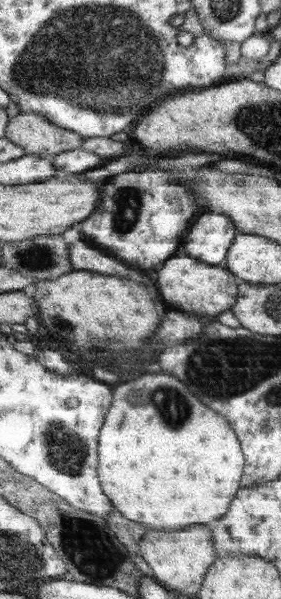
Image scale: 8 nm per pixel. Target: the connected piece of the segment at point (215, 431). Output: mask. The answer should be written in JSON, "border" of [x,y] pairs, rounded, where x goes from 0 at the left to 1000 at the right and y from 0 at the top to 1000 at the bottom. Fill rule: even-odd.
{"border":[[[584,619],[552,623],[520,623],[484,633],[441,636],[434,641],[406,644],[402,674],[381,693],[381,701],[359,716],[352,730],[356,756],[352,756],[352,798],[370,820],[384,823],[384,830],[399,830],[399,845],[427,853],[441,863],[498,873],[523,881],[555,885],[644,885],[669,878],[698,876],[758,876],[783,870],[819,853],[819,840],[836,835],[843,825],[865,816],[865,795],[875,781],[875,763],[865,751],[865,741],[851,735],[851,725],[811,706],[804,696],[790,696],[783,689],[769,689],[762,683],[747,683],[740,676],[726,676],[683,651],[655,643],[655,638],[619,624]]]}

